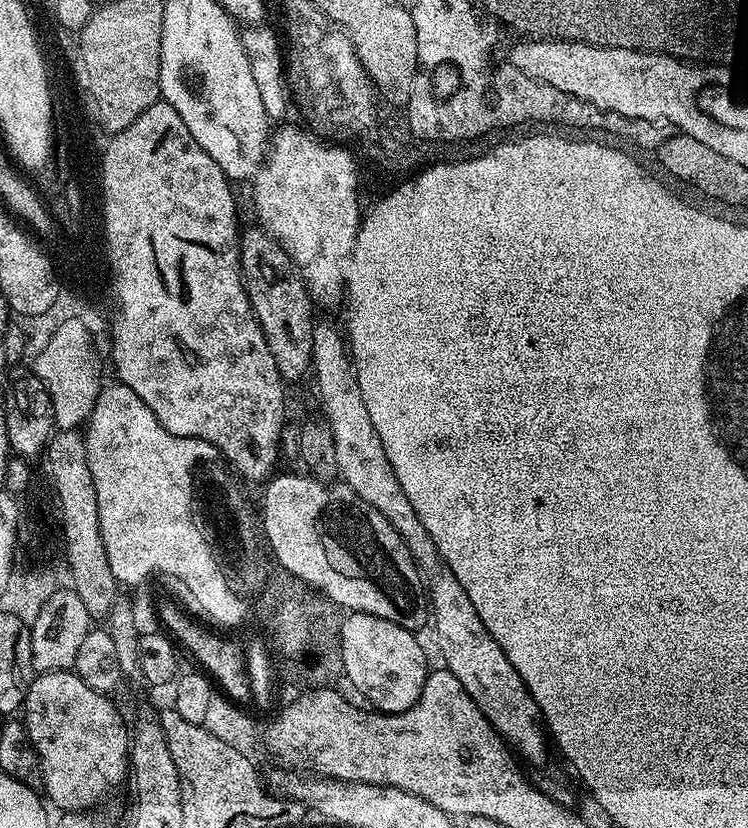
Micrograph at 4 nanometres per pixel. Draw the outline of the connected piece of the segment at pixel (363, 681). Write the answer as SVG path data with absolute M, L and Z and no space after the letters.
M353 612L352 614L354 619L348 621L345 629L345 660L348 662L348 671L352 672L352 678L356 681L358 688L363 688L364 693L370 698L370 702L373 703L374 709L387 713L404 712L407 708L416 704L416 699L422 694L422 686L426 682L426 678L429 674L426 658L422 656L421 647L418 646L418 642L416 641L416 633L406 630L402 626L394 626L394 622L386 622L386 618L374 618L365 612Z

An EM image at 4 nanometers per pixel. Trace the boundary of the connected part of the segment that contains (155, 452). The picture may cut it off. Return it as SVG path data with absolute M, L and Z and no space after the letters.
M119 382L101 387L87 428L88 461L100 503L102 546L106 546L117 585L140 588L157 576L176 584L174 596L180 604L188 600L192 608L200 608L214 622L236 624L244 608L228 592L224 576L212 564L208 544L200 540L200 532L188 520L188 468L192 468L192 460L200 460L208 452L204 440L170 434L154 418L150 406Z

